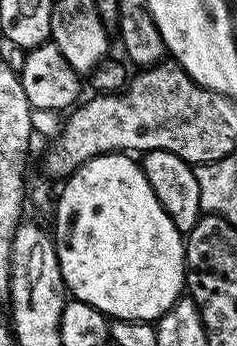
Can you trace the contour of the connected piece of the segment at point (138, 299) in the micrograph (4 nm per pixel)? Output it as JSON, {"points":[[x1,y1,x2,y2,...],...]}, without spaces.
{"points":[[127,152,100,153,85,165,79,165,63,185,64,190,61,193,59,190,54,201,54,240,65,290,75,300,89,304,109,319,159,321,162,314,180,300,186,289,185,238,154,195,143,164]]}

